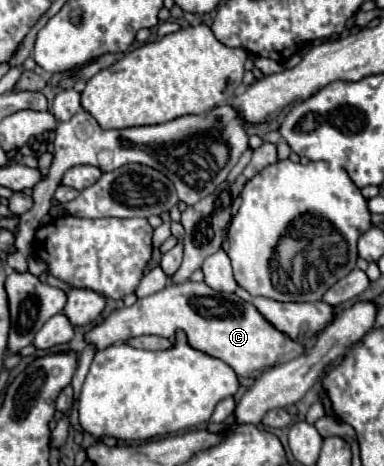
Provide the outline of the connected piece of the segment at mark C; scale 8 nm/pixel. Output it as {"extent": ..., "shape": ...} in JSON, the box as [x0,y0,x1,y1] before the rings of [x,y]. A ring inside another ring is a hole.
{"extent":[85,280,303,378],"shape":[[[191,280],[169,284],[157,294],[139,298],[133,306],[113,310],[103,322],[85,332],[85,342],[97,346],[97,350],[105,350],[111,344],[127,342],[137,336],[163,336],[173,340],[177,330],[185,332],[191,348],[223,360],[239,378],[257,378],[263,370],[303,354],[303,344],[275,330],[253,304],[243,302],[235,294],[219,294],[205,282]]]}

